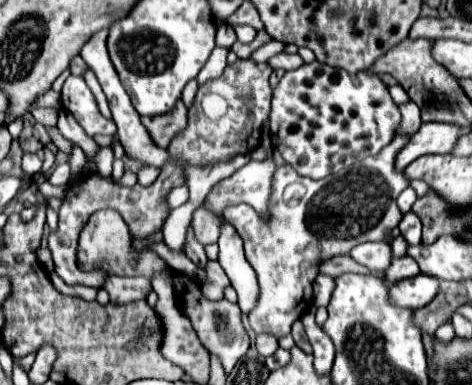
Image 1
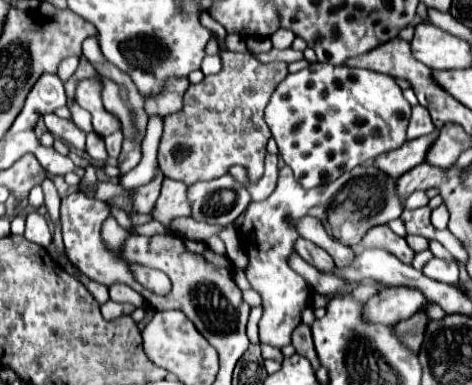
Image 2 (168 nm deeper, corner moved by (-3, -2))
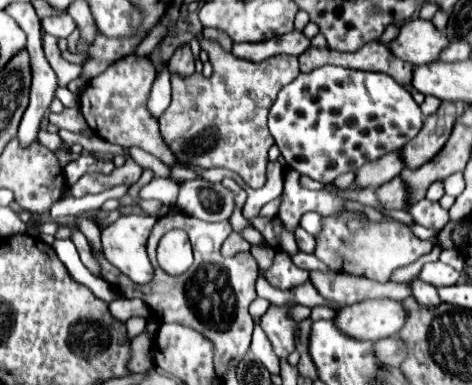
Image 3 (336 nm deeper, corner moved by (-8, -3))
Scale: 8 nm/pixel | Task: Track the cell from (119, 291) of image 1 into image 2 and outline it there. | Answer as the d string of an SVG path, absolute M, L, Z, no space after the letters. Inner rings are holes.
M109 300L107 304L101 306L101 314L103 314L105 320L115 320L115 318L119 318L123 314L131 314L133 310L135 310L133 304L117 304L113 300Z

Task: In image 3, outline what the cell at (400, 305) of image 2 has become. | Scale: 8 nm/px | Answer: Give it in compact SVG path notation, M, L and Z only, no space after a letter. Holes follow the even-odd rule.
M366 299L336 313L336 325L352 339L378 341L394 337L406 323L408 311L402 301L394 299Z

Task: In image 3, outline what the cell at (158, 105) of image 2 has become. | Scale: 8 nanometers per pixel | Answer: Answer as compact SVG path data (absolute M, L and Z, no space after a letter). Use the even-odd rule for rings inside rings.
M188 45L176 49L172 59L168 61L168 71L170 75L178 75L178 77L190 77L194 73L194 55Z

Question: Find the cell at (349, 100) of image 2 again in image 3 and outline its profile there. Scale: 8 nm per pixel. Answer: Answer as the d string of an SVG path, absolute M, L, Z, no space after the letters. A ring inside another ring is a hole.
M324 65L316 71L300 73L292 83L280 89L268 113L268 129L286 159L286 165L324 185L332 183L342 173L358 171L364 163L374 161L388 151L400 151L420 131L422 121L422 111L412 95L390 75L348 71L336 65Z

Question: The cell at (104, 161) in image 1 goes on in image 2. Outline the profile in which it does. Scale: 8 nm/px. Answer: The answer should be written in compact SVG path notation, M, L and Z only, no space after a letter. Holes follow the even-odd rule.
M91 132L87 134L87 154L93 162L105 162L107 160L107 150L105 150L105 142L99 134Z

